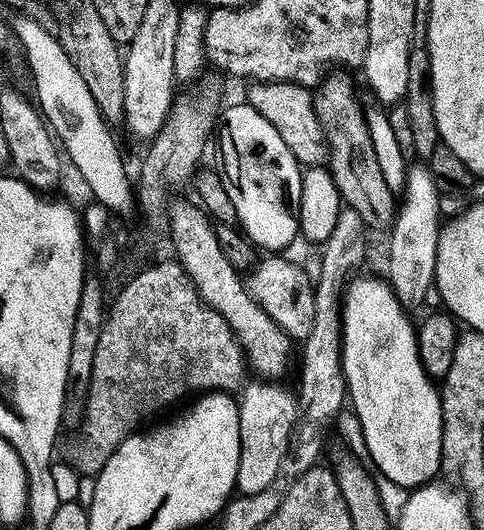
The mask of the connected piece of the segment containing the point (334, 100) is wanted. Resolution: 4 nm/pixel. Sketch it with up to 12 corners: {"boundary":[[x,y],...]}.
{"boundary":[[331,71],[312,96],[328,171],[367,229],[395,220],[354,80]]}

